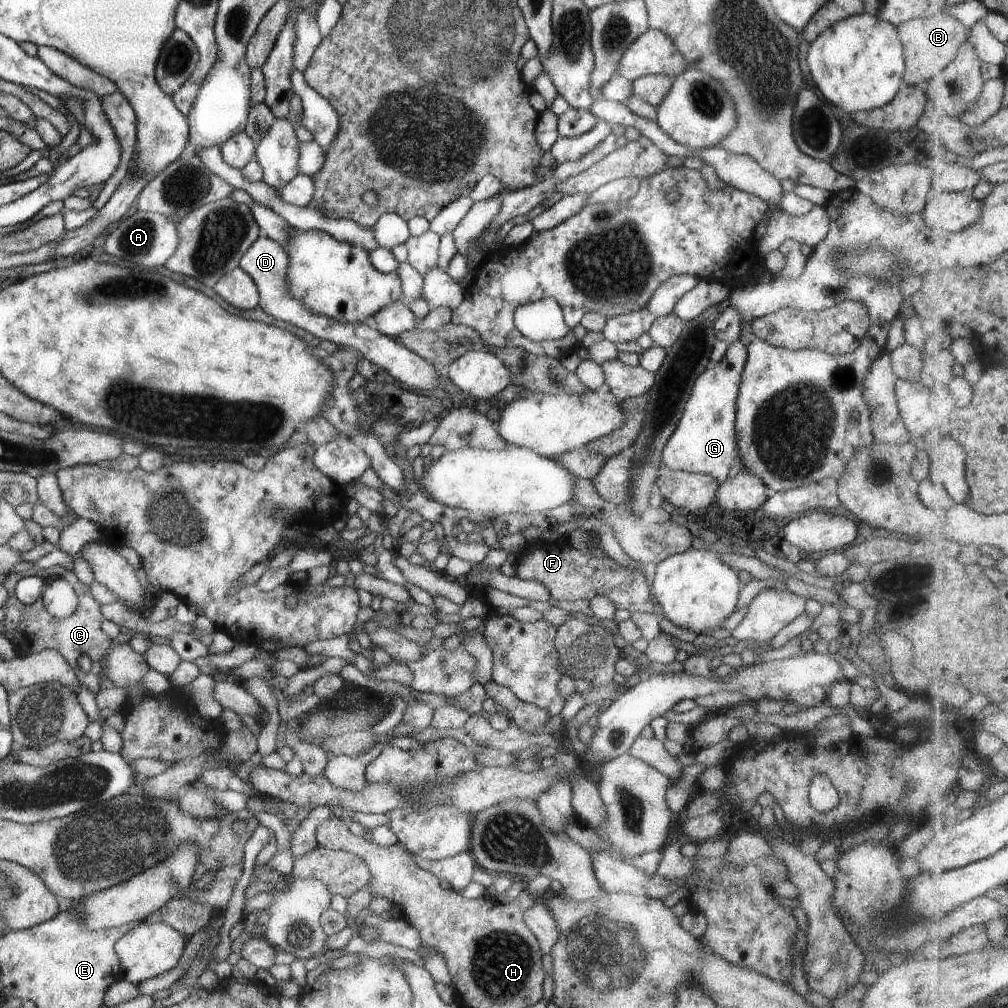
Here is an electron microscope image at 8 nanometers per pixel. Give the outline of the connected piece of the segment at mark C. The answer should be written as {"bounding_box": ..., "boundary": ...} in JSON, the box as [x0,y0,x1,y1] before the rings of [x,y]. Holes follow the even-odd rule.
{"bounding_box":[2,570,110,695],"boundary":[[[63,570],[59,579],[64,579],[74,591],[77,598],[75,610],[64,618],[56,618],[49,615],[44,608],[41,598],[32,604],[22,604],[14,594],[15,586],[9,586],[9,576],[5,576],[2,586],[8,591],[7,601],[2,605],[5,614],[3,620],[4,630],[2,636],[14,648],[15,655],[27,655],[42,649],[54,649],[70,665],[72,672],[78,677],[80,684],[87,688],[91,694],[97,695],[99,689],[100,661],[107,650],[110,639],[101,630],[100,624],[103,618],[95,605],[95,598],[90,594],[89,588],[77,578],[73,578],[71,572]],[[87,656],[91,661],[91,668],[85,672],[77,666],[77,658]]]}

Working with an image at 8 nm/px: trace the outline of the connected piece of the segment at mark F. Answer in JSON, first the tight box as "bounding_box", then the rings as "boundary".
{"bounding_box":[514,530,655,613],"boundary":[[[589,530],[588,538],[590,543],[584,549],[574,548],[566,537],[558,537],[553,543],[542,539],[532,544],[527,542],[515,554],[517,561],[514,578],[539,582],[547,590],[546,597],[554,599],[555,602],[578,599],[589,601],[595,596],[601,596],[608,599],[617,609],[625,609],[629,613],[655,612],[650,587],[642,572],[643,564],[637,562],[637,568],[621,566],[600,548],[600,535]]]}

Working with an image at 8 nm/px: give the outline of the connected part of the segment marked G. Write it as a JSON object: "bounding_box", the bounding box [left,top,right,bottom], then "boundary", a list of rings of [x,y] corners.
{"bounding_box":[662,340,747,483],"boundary":[[[739,340],[728,344],[723,358],[706,368],[693,383],[682,416],[662,451],[662,462],[672,470],[707,474],[719,483],[734,478],[744,465],[740,461],[735,437],[735,400],[740,374],[746,361],[747,350]]]}

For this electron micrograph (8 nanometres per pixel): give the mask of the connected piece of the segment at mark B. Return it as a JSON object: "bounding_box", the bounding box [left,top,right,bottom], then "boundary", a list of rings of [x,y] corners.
{"bounding_box":[896,12,970,85],"boundary":[[[948,12],[944,15],[909,19],[896,26],[902,46],[904,69],[901,83],[921,85],[935,73],[945,73],[946,68],[958,57],[959,49],[970,39],[970,31]]]}

